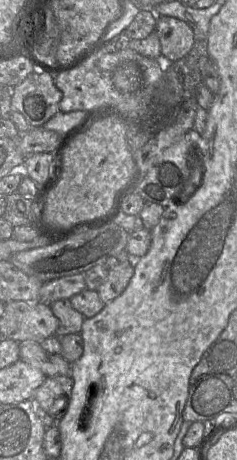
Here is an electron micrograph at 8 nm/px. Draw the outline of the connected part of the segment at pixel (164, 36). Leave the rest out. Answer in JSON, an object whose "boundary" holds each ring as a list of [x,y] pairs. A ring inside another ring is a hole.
{"boundary":[[[157,16],[155,30],[161,44],[162,60],[176,62],[193,48],[195,36],[188,23],[169,16]]]}

